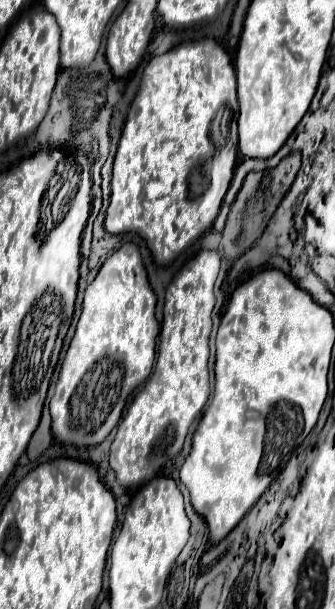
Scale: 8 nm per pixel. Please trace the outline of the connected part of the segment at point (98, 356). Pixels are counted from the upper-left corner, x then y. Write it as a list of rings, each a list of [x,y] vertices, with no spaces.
[[[124,243],[116,253],[112,253],[104,261],[96,279],[84,291],[82,315],[78,319],[74,339],[64,357],[54,397],[50,401],[52,433],[58,441],[74,443],[78,447],[90,447],[102,443],[108,437],[108,433],[116,427],[122,409],[126,407],[128,395],[142,381],[146,381],[154,365],[156,337],[160,333],[160,325],[154,317],[154,309],[156,309],[156,295],[150,289],[140,251],[134,243]]]

